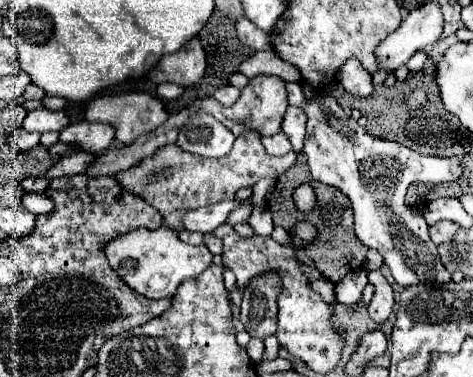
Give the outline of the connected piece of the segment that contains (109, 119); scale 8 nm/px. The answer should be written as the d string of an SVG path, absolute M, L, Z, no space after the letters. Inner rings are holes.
M128 93L128 95L102 95L92 99L86 109L86 119L110 123L116 129L116 139L122 145L132 145L136 137L140 137L142 133L154 131L154 125L164 125L168 121L168 113L156 97L148 93Z

